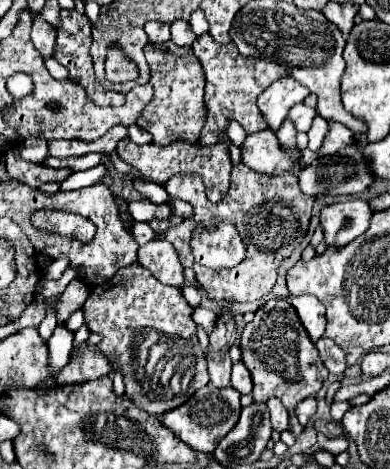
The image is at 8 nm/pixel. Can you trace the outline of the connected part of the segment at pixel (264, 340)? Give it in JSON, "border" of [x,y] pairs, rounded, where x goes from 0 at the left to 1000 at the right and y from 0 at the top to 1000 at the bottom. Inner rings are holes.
{"border":[[[690,640],[669,661],[659,661],[649,687],[638,687],[628,695],[613,738],[618,738],[618,751],[623,751],[618,768],[628,772],[628,780],[638,785],[644,802],[649,802],[649,819],[654,819],[649,823],[649,849],[654,849],[654,857],[685,857],[700,844],[715,849],[736,866],[736,874],[746,874],[746,921],[756,930],[767,930],[777,921],[777,908],[756,891],[756,866],[777,849],[808,844],[823,832],[828,814],[838,810],[838,785],[828,780],[808,733],[797,729],[797,721],[787,721],[787,708],[777,699],[777,691],[767,687],[746,644],[741,640]]]}

